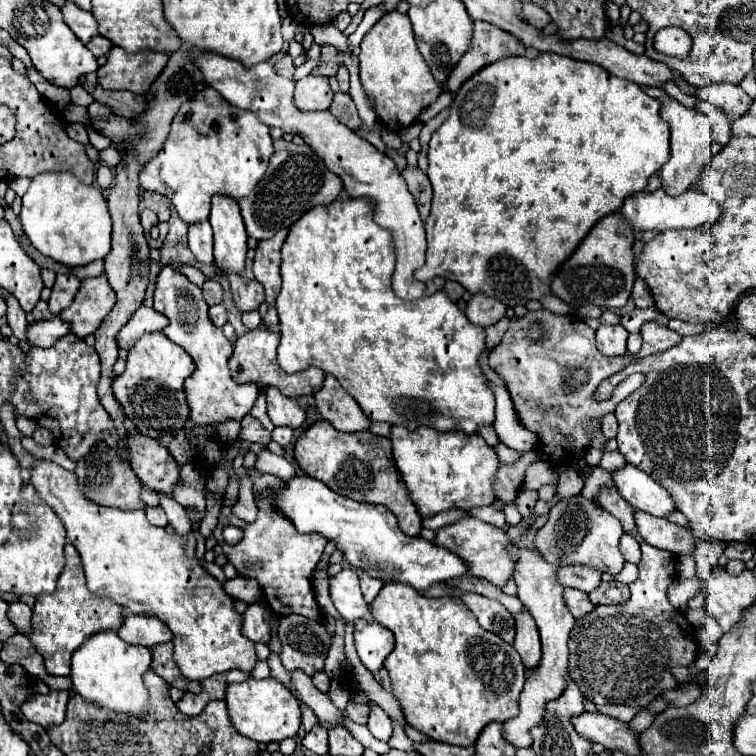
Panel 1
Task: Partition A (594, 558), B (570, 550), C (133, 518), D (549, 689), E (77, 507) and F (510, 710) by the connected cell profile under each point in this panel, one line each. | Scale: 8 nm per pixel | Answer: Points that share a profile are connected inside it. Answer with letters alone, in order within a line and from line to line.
A B
C E
D
F

